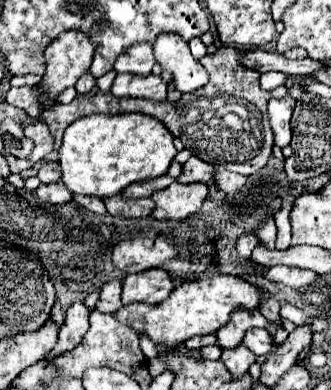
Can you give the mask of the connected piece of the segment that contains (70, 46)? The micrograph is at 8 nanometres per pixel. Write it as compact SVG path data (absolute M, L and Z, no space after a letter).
M69 29L61 33L53 43L49 43L45 49L47 73L35 87L41 95L43 107L53 105L63 89L73 87L77 79L89 71L93 53L95 45L91 43L89 35L79 29Z

